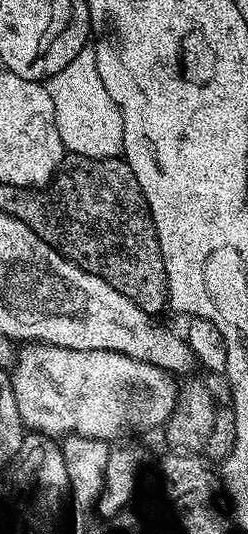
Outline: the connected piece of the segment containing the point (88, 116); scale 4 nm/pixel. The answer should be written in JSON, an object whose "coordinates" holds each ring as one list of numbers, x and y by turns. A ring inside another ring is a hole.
{"coordinates":[[94,48,83,49,76,57,69,59,69,63,46,82,46,87,53,99,57,131,61,131,61,143,67,153,93,159,119,157,122,154,123,116,117,103,113,103,113,95,109,95,109,91,105,91,105,83,101,83]]}

